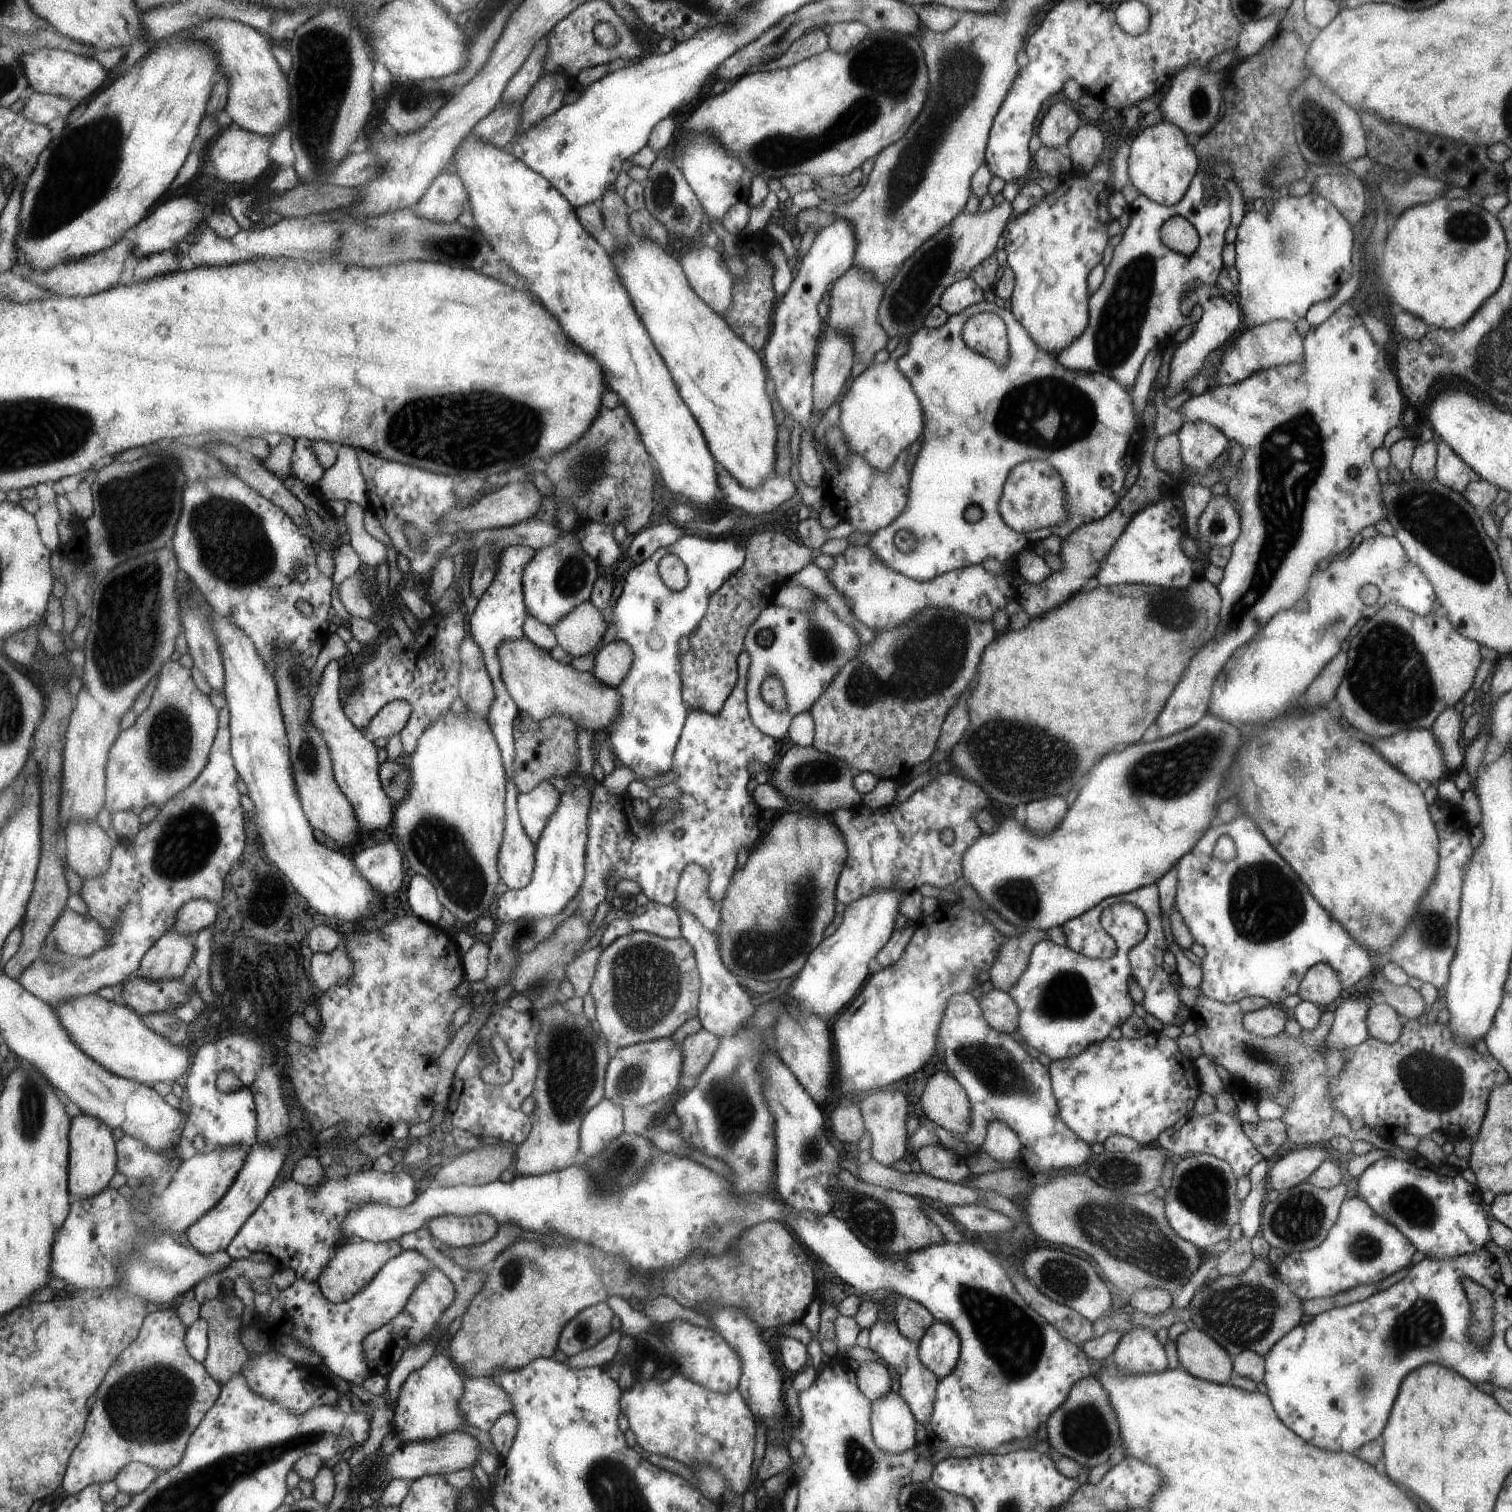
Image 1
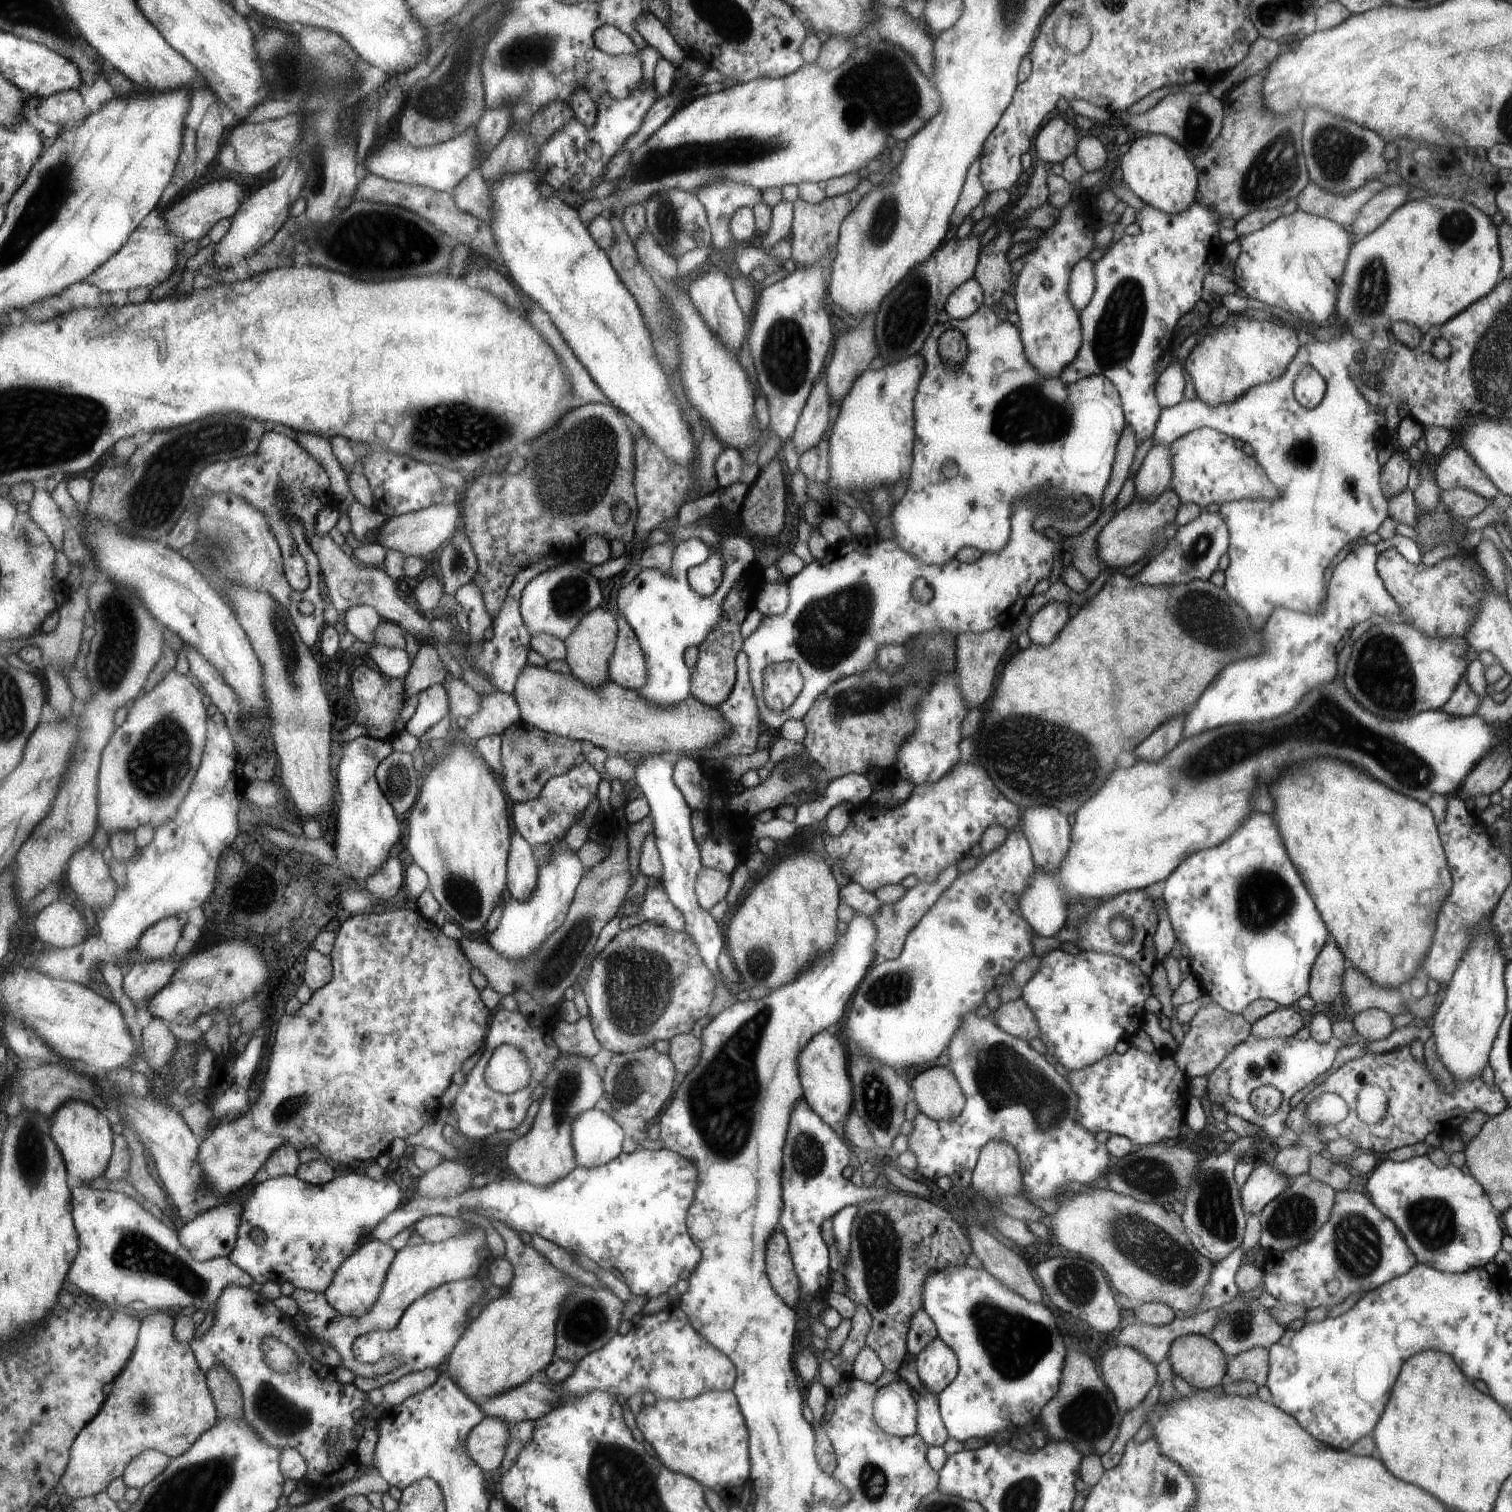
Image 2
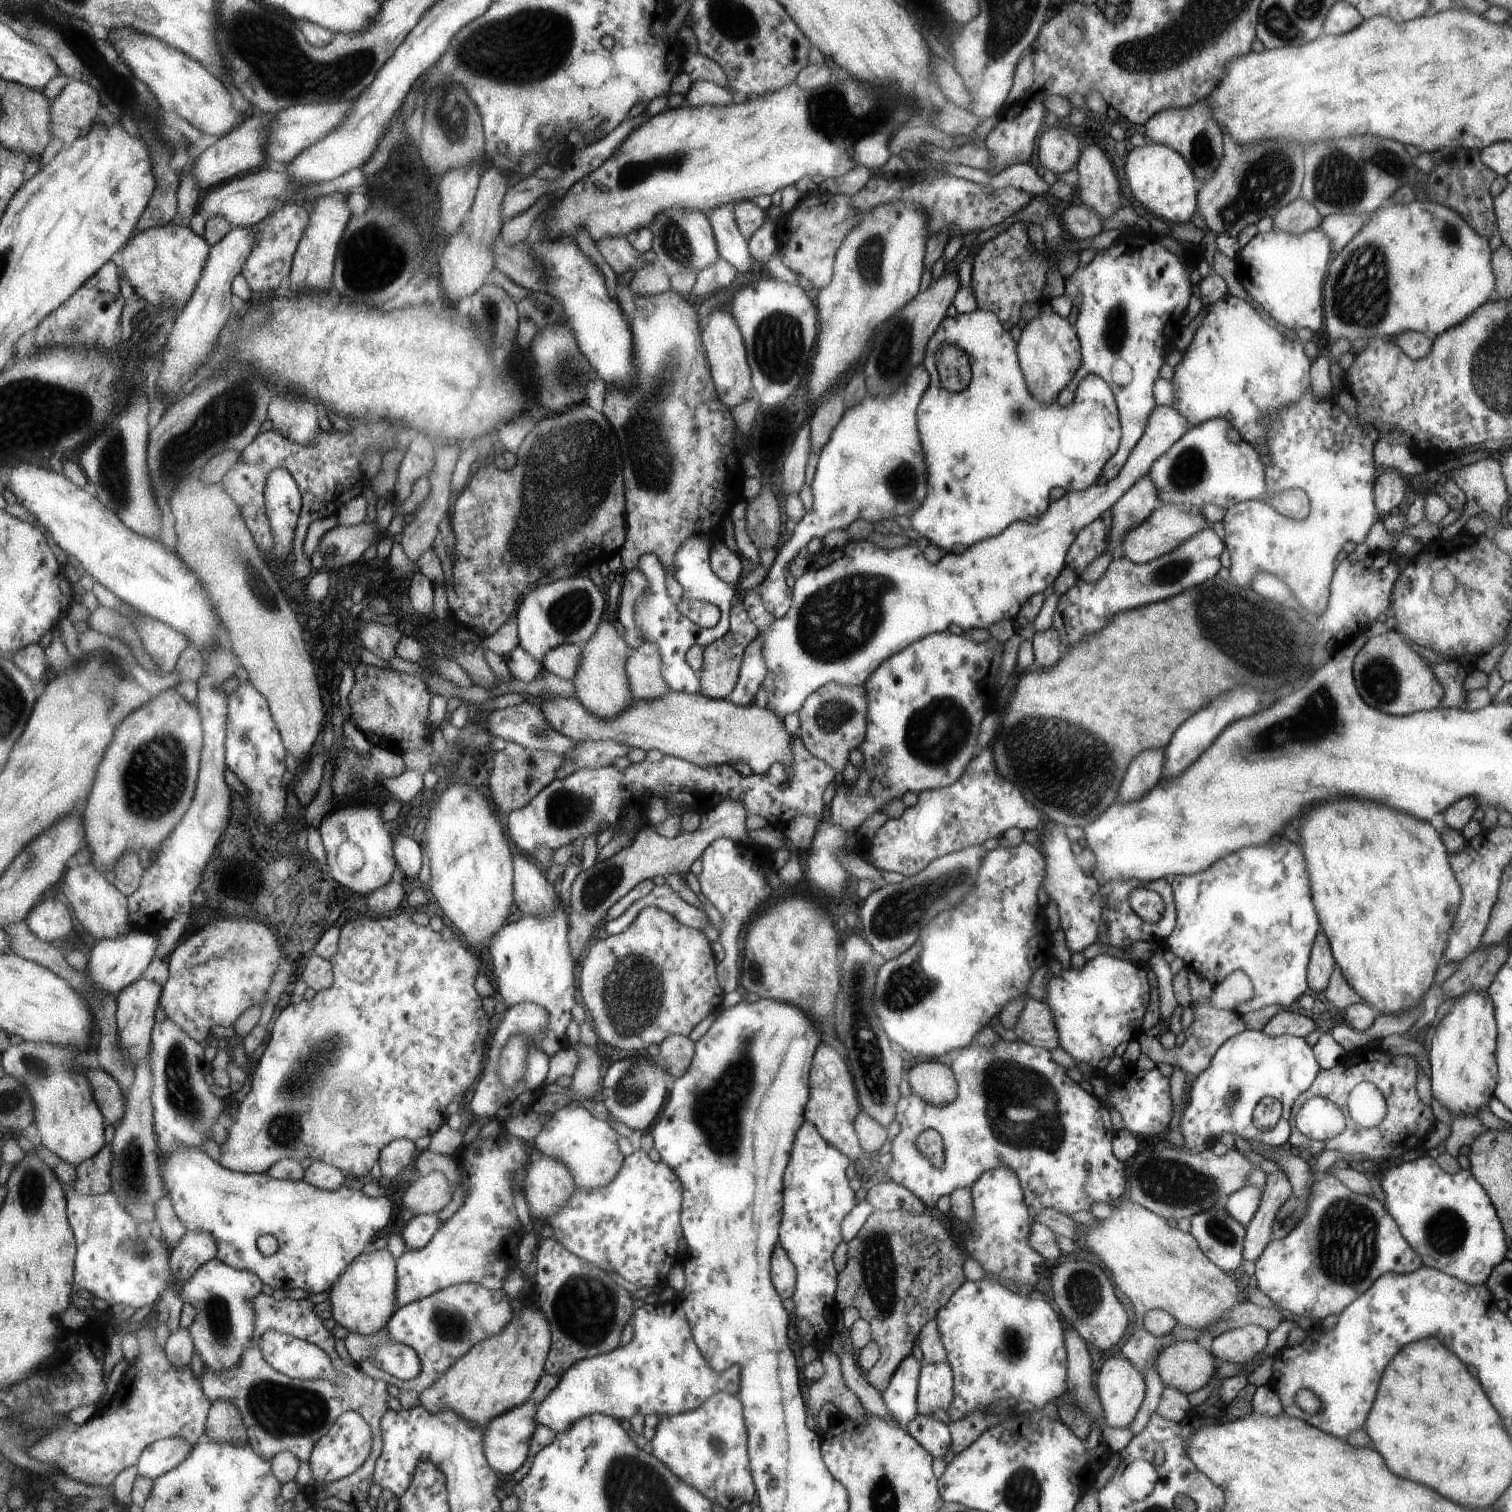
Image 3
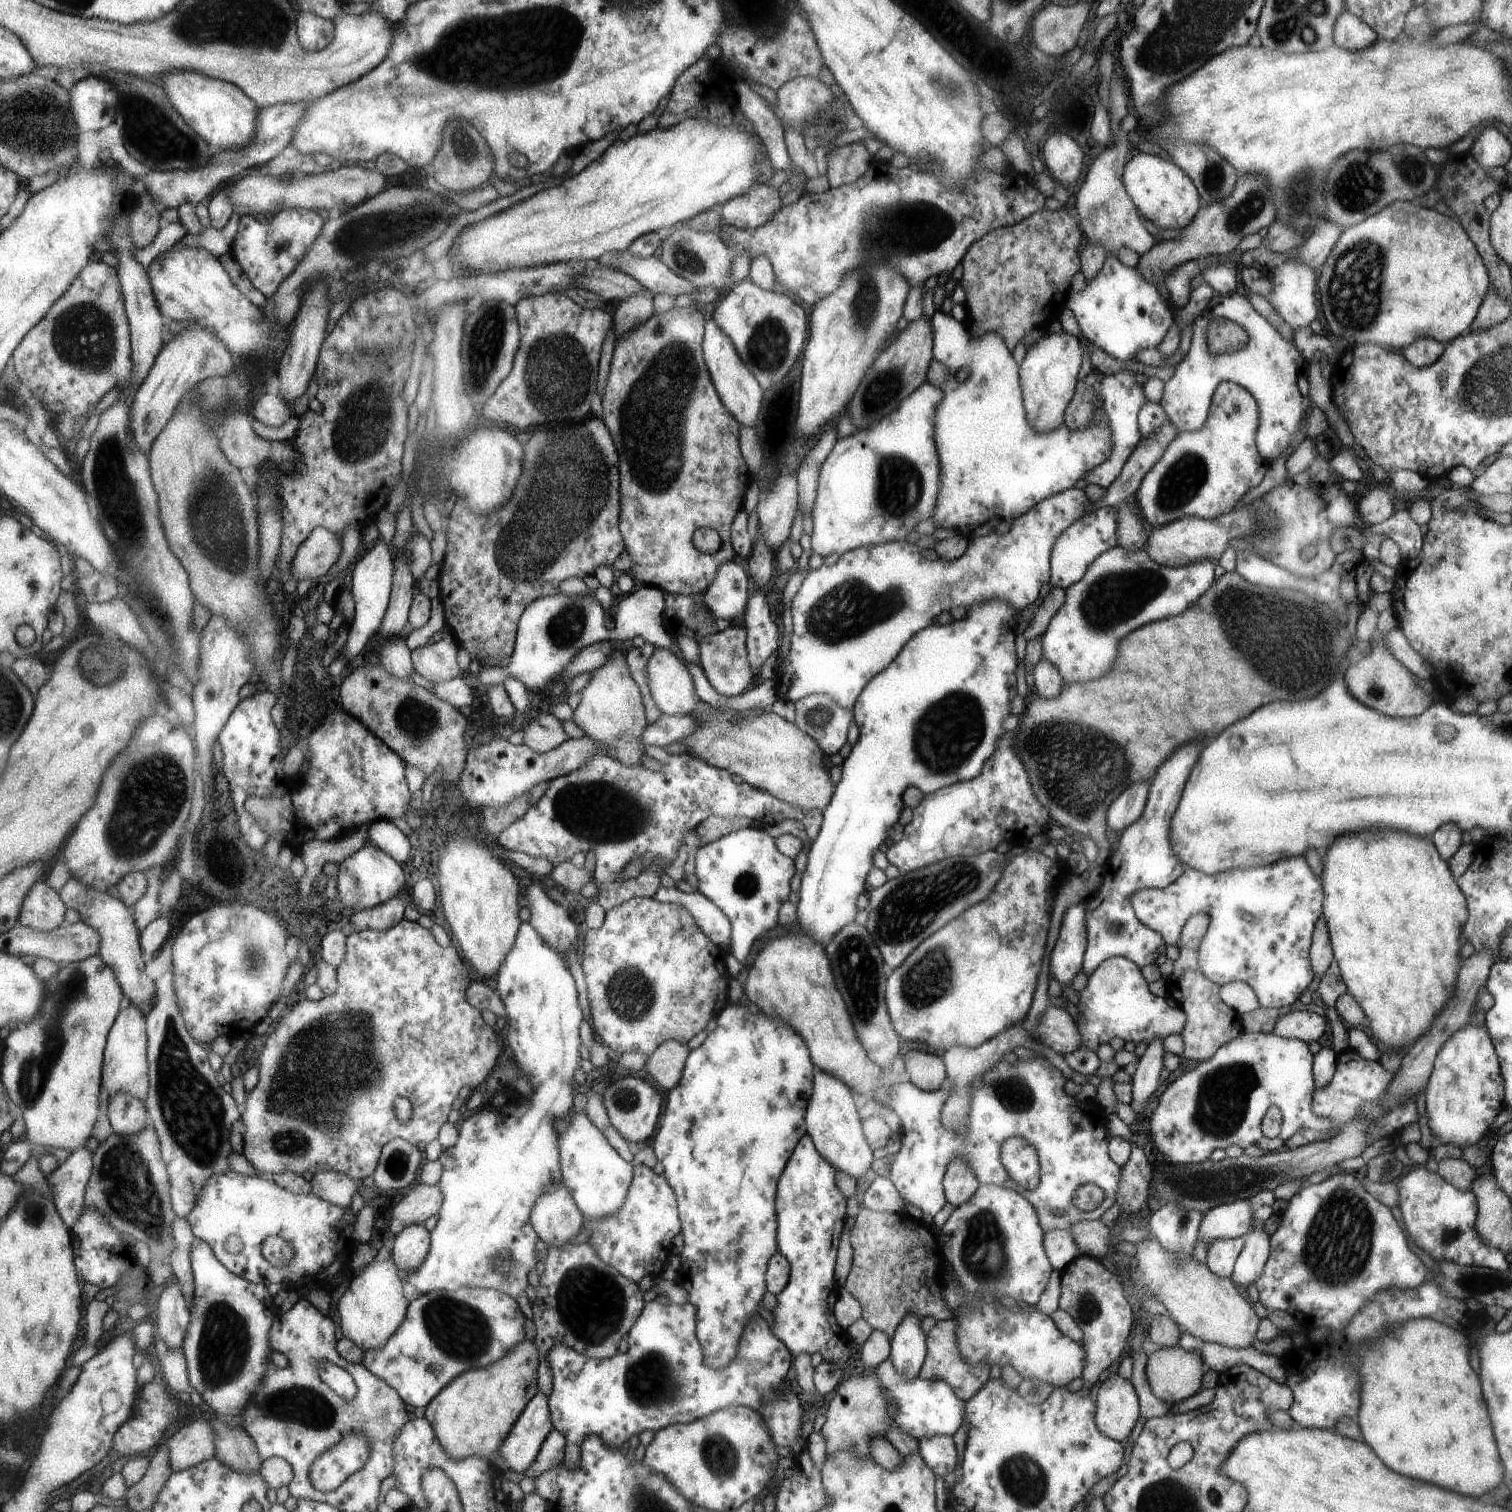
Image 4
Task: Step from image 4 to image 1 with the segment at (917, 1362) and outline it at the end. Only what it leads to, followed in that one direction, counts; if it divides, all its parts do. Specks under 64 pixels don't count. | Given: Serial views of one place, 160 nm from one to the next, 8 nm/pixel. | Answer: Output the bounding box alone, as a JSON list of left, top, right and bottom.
[871,1391,915,1454]

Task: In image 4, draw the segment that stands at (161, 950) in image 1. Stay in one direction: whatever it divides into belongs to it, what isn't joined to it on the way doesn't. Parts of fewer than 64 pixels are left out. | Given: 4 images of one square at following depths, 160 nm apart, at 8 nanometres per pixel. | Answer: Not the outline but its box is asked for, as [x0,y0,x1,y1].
[103,1002,149,1101]

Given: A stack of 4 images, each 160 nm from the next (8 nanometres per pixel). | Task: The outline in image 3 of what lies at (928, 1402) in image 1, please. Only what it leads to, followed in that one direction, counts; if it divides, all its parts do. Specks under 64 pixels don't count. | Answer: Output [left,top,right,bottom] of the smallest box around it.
[905,1416,950,1458]

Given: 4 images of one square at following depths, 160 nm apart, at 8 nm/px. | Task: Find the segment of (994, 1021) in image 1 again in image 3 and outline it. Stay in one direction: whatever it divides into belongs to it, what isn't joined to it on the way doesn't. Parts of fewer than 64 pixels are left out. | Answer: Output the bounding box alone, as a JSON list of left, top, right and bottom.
[1011,999,1059,1051]

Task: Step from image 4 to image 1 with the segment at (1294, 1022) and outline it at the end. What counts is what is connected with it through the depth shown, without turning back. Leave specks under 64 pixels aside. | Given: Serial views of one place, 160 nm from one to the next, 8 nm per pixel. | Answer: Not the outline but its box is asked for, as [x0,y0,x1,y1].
[1243,1004,1287,1037]

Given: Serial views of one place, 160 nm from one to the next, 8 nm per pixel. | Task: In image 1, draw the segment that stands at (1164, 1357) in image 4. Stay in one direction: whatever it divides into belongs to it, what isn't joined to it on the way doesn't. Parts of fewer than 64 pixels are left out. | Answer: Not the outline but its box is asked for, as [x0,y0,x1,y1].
[1175,1327,1230,1384]

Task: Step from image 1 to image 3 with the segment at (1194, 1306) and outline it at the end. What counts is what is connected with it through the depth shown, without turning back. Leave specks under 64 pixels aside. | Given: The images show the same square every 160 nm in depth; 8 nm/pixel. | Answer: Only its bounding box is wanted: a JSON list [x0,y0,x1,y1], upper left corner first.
[1209,1325,1268,1364]

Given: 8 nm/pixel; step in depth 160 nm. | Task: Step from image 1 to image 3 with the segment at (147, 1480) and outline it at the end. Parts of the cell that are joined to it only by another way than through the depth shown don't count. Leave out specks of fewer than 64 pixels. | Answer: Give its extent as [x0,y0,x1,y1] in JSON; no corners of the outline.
[137,1437,197,1479]

